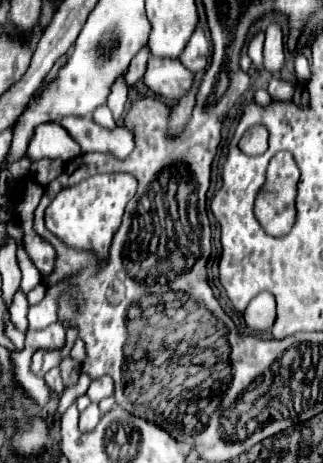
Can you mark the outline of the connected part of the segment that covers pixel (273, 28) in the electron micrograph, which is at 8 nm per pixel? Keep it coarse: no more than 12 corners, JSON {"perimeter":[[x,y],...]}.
{"perimeter":[[270,22],[264,40],[264,72],[284,64],[284,34]]}

